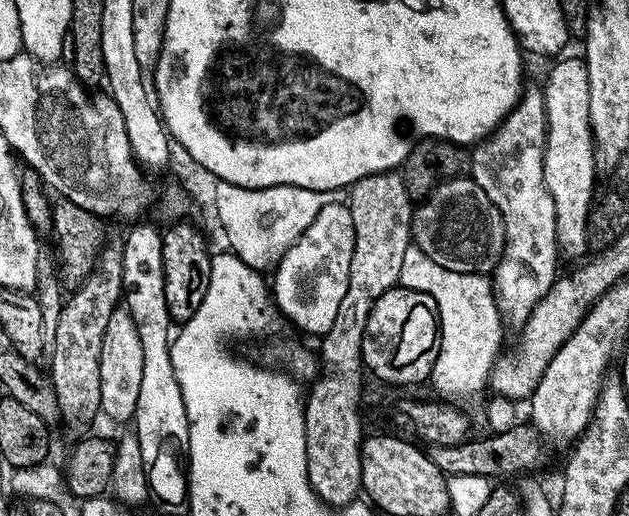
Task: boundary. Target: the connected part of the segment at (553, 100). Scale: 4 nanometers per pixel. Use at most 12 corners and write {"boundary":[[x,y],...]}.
{"boundary":[[581,58],[543,85],[544,180],[563,255],[588,250],[594,137]]}

